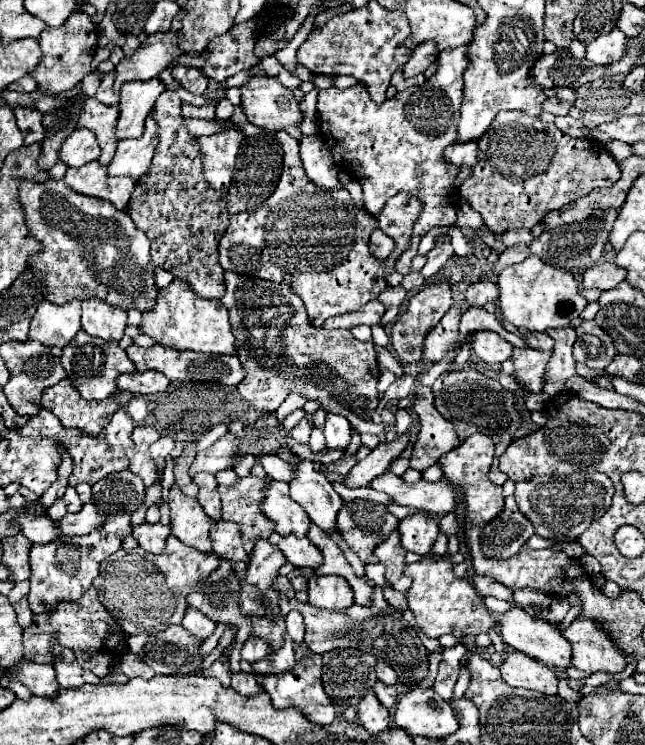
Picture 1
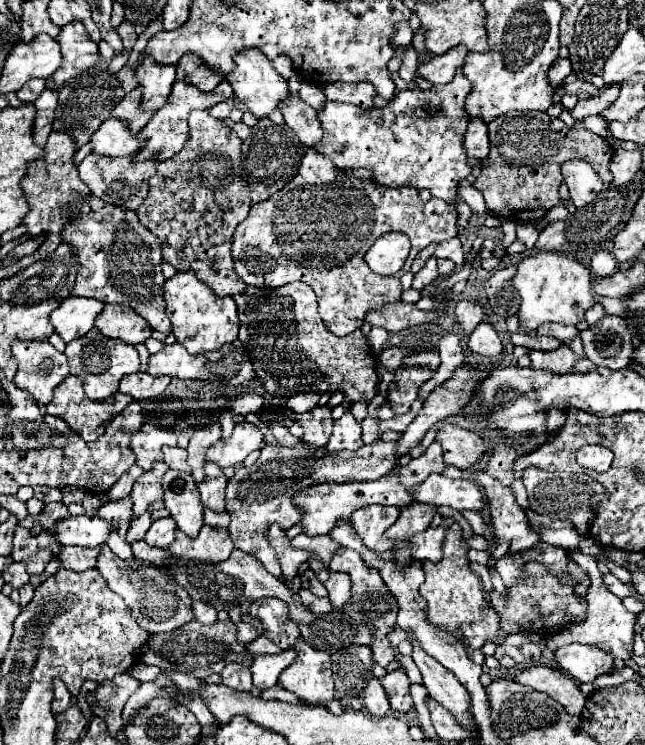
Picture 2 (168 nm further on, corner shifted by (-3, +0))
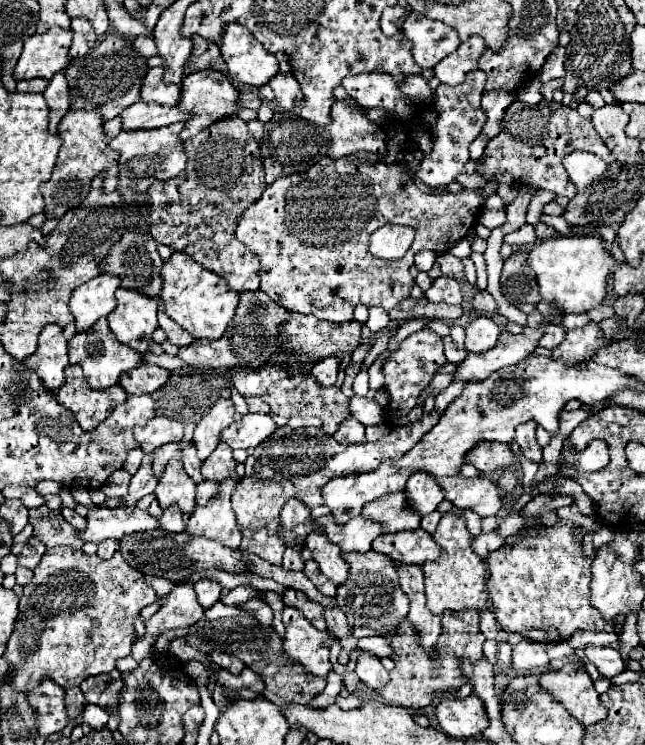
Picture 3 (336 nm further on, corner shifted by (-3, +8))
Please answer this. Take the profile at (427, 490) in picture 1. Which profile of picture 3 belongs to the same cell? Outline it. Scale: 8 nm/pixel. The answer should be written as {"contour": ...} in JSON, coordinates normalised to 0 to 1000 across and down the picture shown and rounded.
{"contour":[[[715,636],[699,642],[678,642],[681,652],[693,660],[693,671],[705,682],[733,685],[746,695],[767,693],[780,679],[780,660],[755,639],[715,642]]]}

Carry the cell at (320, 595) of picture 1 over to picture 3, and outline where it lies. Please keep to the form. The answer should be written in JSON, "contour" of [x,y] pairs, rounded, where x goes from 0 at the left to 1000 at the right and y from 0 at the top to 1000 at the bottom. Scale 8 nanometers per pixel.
{"contour":[[[482,714],[473,725],[473,733],[485,741],[485,752],[510,779],[516,779],[522,787],[538,779],[538,754],[529,749],[526,736],[519,736],[519,730],[513,730],[501,714]]]}

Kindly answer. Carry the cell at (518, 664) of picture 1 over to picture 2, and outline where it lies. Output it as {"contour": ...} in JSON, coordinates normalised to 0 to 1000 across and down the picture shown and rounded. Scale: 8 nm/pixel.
{"contour":[[[823,894],[808,899],[798,910],[802,918],[811,921],[823,921],[833,929],[842,929],[848,934],[854,934],[857,940],[864,940],[867,945],[873,945],[873,950],[888,958],[898,961],[907,945],[907,932],[898,926],[898,921],[867,897],[854,897],[854,894]]]}

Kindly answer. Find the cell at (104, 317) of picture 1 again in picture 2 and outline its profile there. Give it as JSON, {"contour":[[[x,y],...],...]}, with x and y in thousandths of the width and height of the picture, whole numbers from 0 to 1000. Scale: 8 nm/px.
{"contour":[[[163,408],[147,430],[147,440],[153,440],[166,454],[181,454],[197,462],[216,462],[234,451],[231,435],[203,413],[188,408]]]}

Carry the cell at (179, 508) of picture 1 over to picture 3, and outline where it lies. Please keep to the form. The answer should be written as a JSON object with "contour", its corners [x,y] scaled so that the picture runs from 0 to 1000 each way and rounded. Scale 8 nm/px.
{"contour":[[[265,615],[240,655],[240,668],[250,682],[262,682],[265,677],[274,677],[281,687],[293,690],[302,682],[302,652],[305,650],[284,631],[281,617]]]}

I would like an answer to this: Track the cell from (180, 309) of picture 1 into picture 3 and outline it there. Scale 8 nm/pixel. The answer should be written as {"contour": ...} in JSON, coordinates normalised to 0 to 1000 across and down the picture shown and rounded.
{"contour":[[[268,338],[268,344],[259,352],[253,352],[250,376],[253,376],[250,403],[256,411],[256,421],[262,427],[268,427],[281,440],[287,440],[302,454],[336,456],[346,451],[371,408],[371,395],[355,389],[349,373],[315,360],[312,354],[296,349],[296,344],[284,338]]]}

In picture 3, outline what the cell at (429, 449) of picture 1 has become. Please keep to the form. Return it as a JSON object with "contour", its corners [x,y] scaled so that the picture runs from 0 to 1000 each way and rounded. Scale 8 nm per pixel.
{"contour":[[[746,593],[721,612],[721,617],[730,620],[743,634],[764,634],[802,623],[802,615],[792,607],[789,596],[771,596],[771,593]]]}

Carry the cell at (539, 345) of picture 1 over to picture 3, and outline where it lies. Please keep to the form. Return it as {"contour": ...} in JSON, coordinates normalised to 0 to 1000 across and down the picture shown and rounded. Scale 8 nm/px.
{"contour":[[[851,438],[848,440],[848,446],[839,451],[839,456],[836,456],[836,464],[842,464],[842,467],[864,467],[870,459],[873,459],[873,451],[876,451],[876,443],[873,443],[873,438]]]}

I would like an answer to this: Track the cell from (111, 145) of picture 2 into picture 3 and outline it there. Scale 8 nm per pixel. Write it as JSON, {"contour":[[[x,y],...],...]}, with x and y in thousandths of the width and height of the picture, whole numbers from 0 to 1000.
{"contour":[[[216,137],[203,145],[194,145],[191,158],[191,174],[234,174],[250,172],[268,164],[287,164],[296,150],[284,150],[281,145],[253,145],[240,137]]]}

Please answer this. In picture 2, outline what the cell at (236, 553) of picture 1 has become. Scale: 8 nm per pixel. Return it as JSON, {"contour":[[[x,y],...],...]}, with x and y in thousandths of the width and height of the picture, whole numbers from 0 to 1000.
{"contour":[[[318,682],[318,703],[327,709],[352,711],[355,709],[355,690],[352,687],[330,687]]]}

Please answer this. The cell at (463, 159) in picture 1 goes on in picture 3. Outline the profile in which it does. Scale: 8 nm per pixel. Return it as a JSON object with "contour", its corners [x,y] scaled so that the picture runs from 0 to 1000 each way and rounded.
{"contour":[[[755,123],[746,134],[746,145],[755,153],[755,164],[749,169],[749,180],[755,180],[758,185],[774,180],[777,172],[777,161],[780,161],[780,150],[786,148],[786,142],[792,142],[802,134],[798,123]]]}

